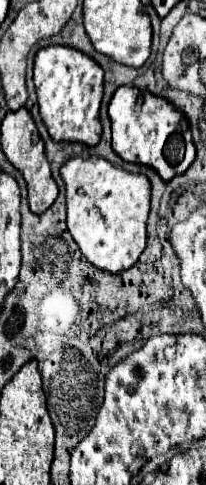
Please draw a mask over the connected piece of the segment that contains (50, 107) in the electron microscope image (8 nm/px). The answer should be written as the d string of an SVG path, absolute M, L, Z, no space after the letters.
M44 47L34 61L34 85L38 93L38 107L44 125L54 141L72 141L96 145L102 135L100 103L104 71L86 53L70 47Z

